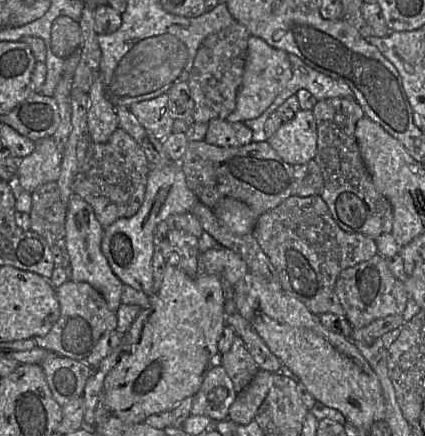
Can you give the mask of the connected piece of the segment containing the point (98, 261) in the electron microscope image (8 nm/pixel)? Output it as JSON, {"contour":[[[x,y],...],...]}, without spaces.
{"contour":[[[72,195],[67,205],[66,214],[66,248],[70,257],[71,280],[86,282],[101,293],[109,309],[117,314],[121,305],[123,283],[112,271],[101,250],[104,228],[98,222],[90,204],[78,195]]]}

